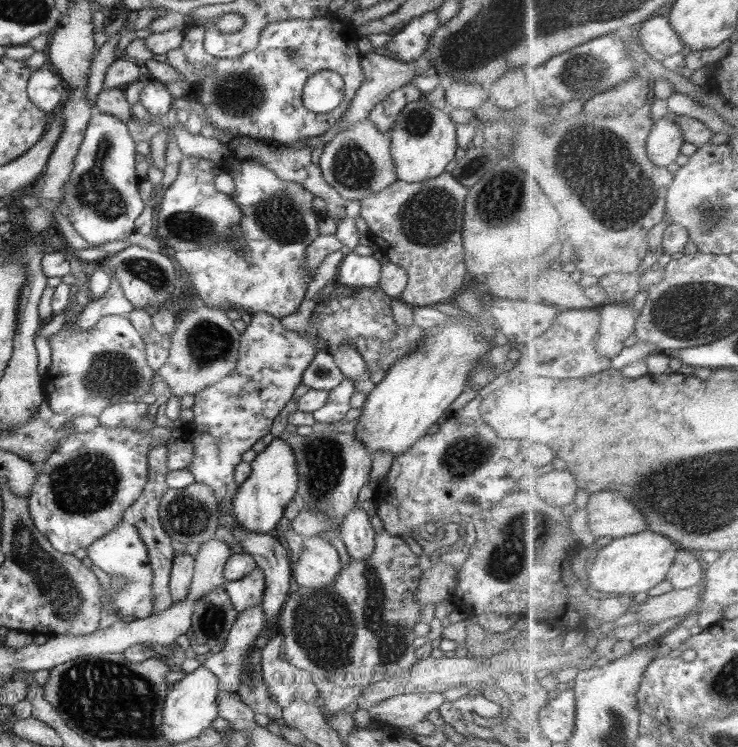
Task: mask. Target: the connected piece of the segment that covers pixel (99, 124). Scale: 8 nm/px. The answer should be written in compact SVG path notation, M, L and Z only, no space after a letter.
M94 111L83 138L81 147L74 159L72 175L64 187L64 207L70 210L69 221L75 230L91 245L106 244L124 240L134 234L136 218L144 212L144 200L140 197L140 178L136 175L136 142L130 135L125 122L113 114Z

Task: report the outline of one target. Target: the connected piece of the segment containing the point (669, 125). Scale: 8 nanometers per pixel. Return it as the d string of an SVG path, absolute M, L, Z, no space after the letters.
M668 114L657 120L653 133L650 134L648 151L654 163L666 167L676 163L686 142L682 125Z

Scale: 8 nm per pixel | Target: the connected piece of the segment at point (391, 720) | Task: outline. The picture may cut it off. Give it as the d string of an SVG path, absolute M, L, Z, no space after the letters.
M442 693L398 694L384 702L378 702L376 706L370 706L368 711L371 717L378 717L383 724L410 728L417 722L426 720L426 715L438 709L443 702Z

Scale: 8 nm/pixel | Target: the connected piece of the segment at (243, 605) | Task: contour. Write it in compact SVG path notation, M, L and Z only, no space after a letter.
M256 567L250 575L236 579L235 581L226 581L224 589L232 599L232 604L237 611L244 611L252 605L262 602L265 589L265 576L262 569Z

